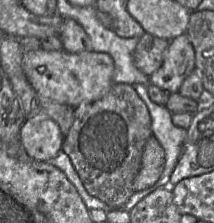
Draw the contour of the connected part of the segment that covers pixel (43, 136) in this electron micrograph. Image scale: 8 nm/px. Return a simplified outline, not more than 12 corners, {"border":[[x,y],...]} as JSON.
{"border":[[49,117],[27,118],[20,143],[29,157],[50,161],[64,135]]}

